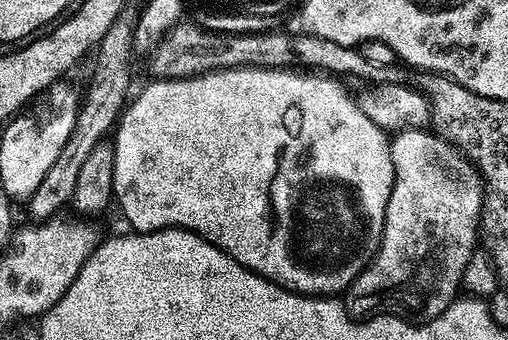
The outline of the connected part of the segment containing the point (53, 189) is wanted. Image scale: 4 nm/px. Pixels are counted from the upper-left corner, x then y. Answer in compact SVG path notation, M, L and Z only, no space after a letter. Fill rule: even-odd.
M117 22L106 32L103 40L96 48L100 61L96 64L96 73L92 76L92 85L88 88L88 97L83 97L76 113L74 130L62 146L58 158L54 158L54 166L46 170L46 178L38 182L38 190L34 190L32 195L27 197L29 221L47 222L60 212L67 209L72 203L74 186L78 183L78 174L82 171L82 166L86 163L86 158L94 146L98 146L105 139L104 136L113 131L114 125L119 121L120 113L126 107L126 97L128 92L128 68L127 62L131 52L134 52L134 30L124 22Z

